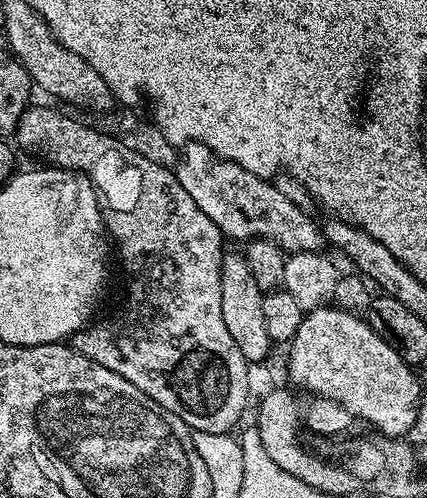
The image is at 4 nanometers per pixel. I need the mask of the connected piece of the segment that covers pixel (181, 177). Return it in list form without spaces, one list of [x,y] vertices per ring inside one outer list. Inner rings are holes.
[[[187,142],[179,147],[178,154],[180,159],[174,165],[178,184],[182,184],[182,188],[190,192],[194,204],[198,204],[198,208],[202,208],[202,212],[218,224],[225,239],[270,240],[288,254],[325,249],[326,239],[321,223],[316,223],[302,207],[295,206],[275,186],[275,181],[259,178],[254,176],[254,172],[246,172],[246,168],[238,168],[238,164],[217,158],[210,148],[206,148],[206,144]]]

